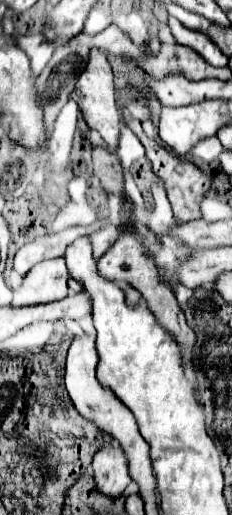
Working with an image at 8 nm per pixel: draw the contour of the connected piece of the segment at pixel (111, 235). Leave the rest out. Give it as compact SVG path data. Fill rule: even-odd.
M107 227L107 229L95 231L95 233L91 235L91 241L93 241L93 255L101 257L101 255L117 241L119 235L121 235L121 229L119 229L119 227Z

